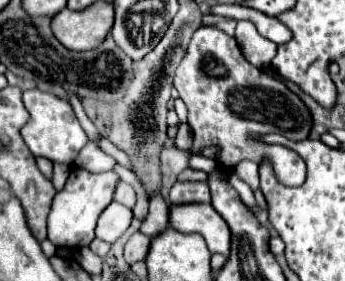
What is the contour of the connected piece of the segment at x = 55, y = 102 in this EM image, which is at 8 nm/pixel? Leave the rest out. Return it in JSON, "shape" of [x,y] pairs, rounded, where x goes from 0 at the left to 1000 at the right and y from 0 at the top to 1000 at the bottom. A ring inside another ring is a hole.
{"shape":[[[90,317],[67,331],[67,367],[90,409],[90,423],[61,459],[61,488],[84,523],[84,537],[101,559],[148,566],[154,580],[212,580],[229,537],[252,516],[258,488],[235,459],[200,359],[171,352],[154,331],[119,331],[113,317]]]}

